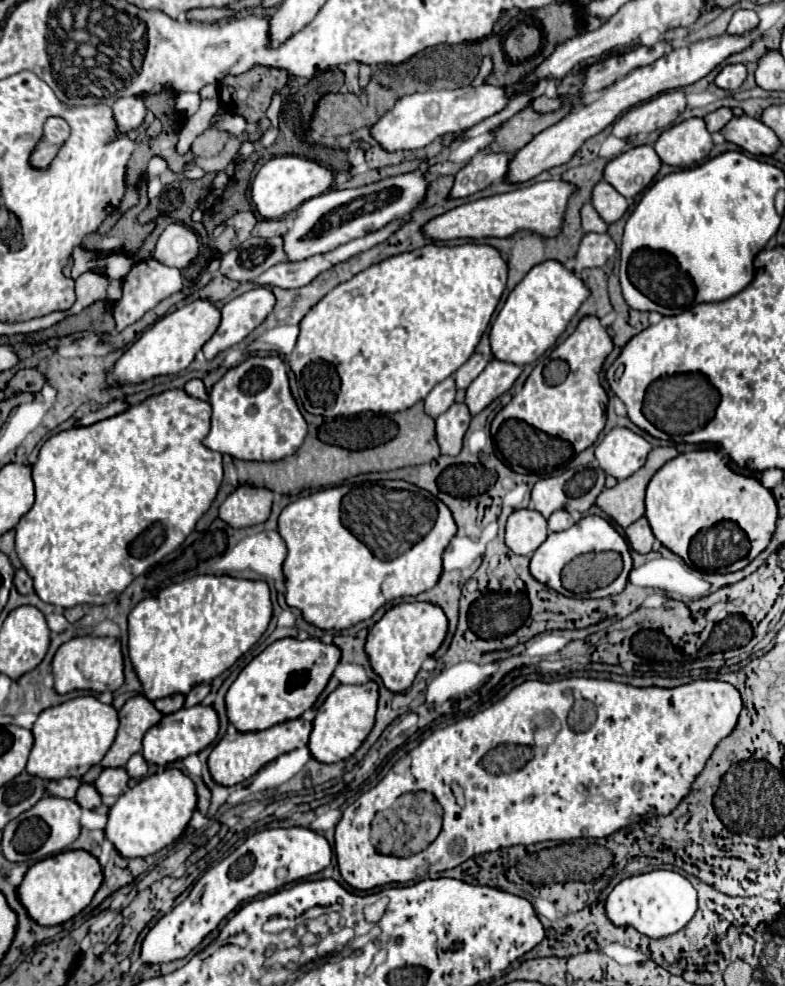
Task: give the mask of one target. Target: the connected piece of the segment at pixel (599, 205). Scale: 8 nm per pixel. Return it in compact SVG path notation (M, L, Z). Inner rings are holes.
M601 181L593 187L591 203L605 223L619 221L627 211L627 199L621 197L609 183Z

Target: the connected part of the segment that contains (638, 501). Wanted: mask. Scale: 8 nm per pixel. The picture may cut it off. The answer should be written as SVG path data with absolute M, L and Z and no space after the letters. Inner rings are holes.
M655 447L641 471L633 473L629 479L619 481L611 489L603 489L597 497L597 505L623 529L645 515L645 489L651 477L669 461L677 457L675 447Z

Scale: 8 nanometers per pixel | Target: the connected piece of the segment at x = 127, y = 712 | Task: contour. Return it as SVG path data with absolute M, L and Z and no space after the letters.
M133 695L127 699L127 703L119 709L119 731L117 737L103 757L101 765L103 767L123 767L131 755L141 751L141 739L151 729L161 721L161 711L149 701L145 695Z

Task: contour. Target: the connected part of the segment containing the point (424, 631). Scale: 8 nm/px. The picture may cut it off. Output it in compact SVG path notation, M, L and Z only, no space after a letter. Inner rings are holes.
M413 601L413 603L399 603L371 627L365 643L365 651L369 655L369 661L373 665L373 671L383 679L385 687L393 693L401 693L411 687L417 671L421 669L421 663L431 657L447 635L447 615L441 611L441 607L425 601Z

